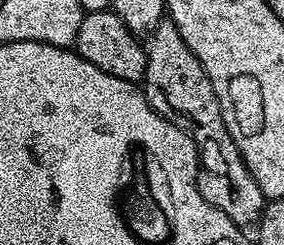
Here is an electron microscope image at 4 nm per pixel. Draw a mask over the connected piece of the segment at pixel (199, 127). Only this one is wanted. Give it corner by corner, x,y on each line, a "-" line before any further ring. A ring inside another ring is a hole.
167,18
160,20
147,37
146,51
148,61
142,81
143,94
163,120
177,124
196,144
202,169
199,181
202,198
206,198
210,206
218,206
218,210
222,210
222,214
229,216
235,224
255,225
264,212
266,197
258,182
254,182
234,138
230,138
230,130
226,130
220,103
206,70
202,70
202,62
198,62
194,50
186,46
182,34
178,34
178,26

